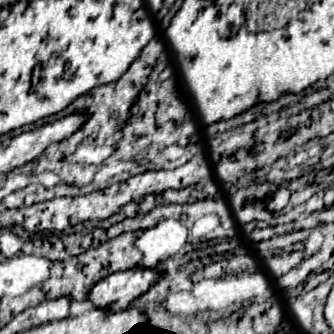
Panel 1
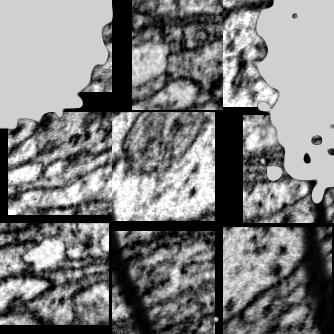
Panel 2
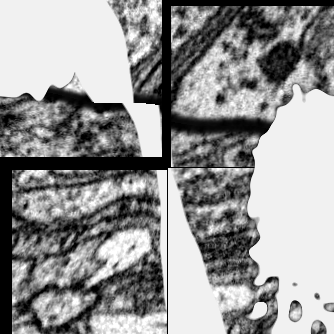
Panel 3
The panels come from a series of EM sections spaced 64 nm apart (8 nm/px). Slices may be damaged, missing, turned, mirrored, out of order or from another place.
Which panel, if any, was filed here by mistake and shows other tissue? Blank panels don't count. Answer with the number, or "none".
none

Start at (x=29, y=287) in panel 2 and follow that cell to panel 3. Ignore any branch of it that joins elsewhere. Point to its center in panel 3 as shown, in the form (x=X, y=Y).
(x=55, y=310)

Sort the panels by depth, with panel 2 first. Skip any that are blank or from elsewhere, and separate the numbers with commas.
2, 1, 3

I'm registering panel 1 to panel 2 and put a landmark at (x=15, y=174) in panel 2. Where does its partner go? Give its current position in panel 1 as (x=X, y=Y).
(x=126, y=161)

